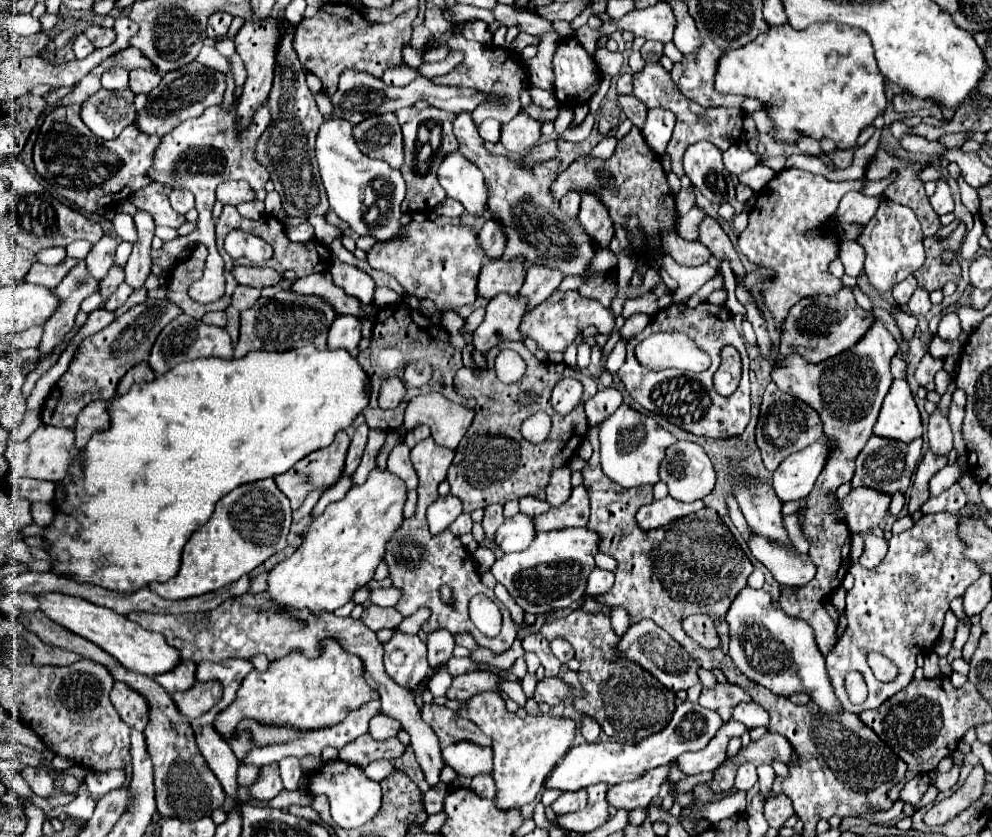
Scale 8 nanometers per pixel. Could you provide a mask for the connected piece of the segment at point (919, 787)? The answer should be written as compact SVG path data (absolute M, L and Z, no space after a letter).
M921 774L909 780L900 792L899 800L916 805L920 802L929 787L930 778L928 774Z

